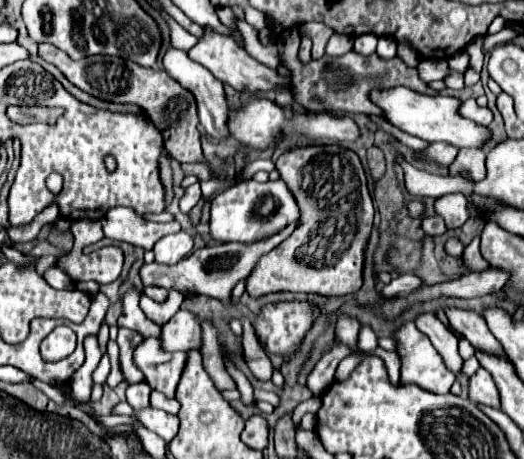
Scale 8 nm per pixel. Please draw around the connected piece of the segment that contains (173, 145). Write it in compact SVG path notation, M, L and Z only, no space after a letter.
M40 43L38 55L44 61L56 65L82 91L100 99L118 101L118 103L136 103L138 107L142 107L164 133L164 147L172 159L180 163L202 161L194 95L190 95L188 89L180 87L180 83L174 81L170 75L166 75L166 71L154 71L150 67L142 67L138 63L110 55L88 55L80 61L74 61L64 51L60 51L50 43Z

